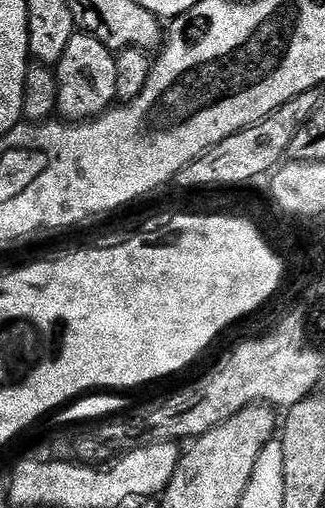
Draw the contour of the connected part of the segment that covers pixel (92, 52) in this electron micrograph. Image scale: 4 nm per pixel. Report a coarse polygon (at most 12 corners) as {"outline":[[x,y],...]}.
{"outline":[[74,33],[55,67],[57,109],[92,120],[117,102],[114,51]]}

